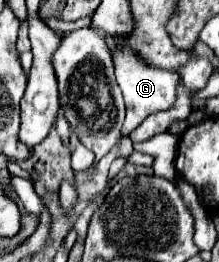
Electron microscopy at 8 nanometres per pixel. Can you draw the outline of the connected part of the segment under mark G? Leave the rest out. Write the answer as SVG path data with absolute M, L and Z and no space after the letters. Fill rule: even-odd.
M108 43L110 51L112 51L112 61L114 61L114 71L116 71L116 79L118 85L122 89L124 101L126 101L126 121L122 127L122 137L128 137L130 131L142 123L150 113L168 109L174 103L174 93L178 89L178 73L176 71L166 71L166 69L158 69L154 65L148 65L146 61L142 61L142 57L138 57L138 53L134 53L132 47L128 45L116 45L116 43Z

